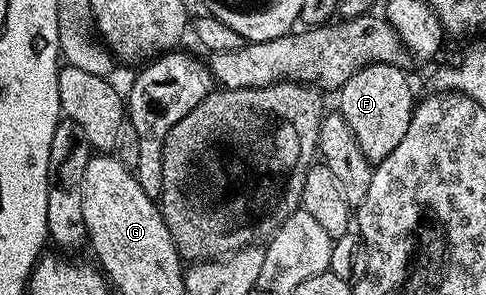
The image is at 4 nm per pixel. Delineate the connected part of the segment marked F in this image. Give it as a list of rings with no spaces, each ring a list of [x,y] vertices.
[[[374,62],[371,66],[360,68],[340,88],[342,106],[340,113],[348,120],[348,128],[352,128],[352,136],[356,136],[356,144],[360,144],[360,152],[371,164],[377,164],[404,140],[404,132],[408,132],[408,124],[414,115],[416,97],[410,91],[410,82],[406,79],[407,71],[401,66]]]

